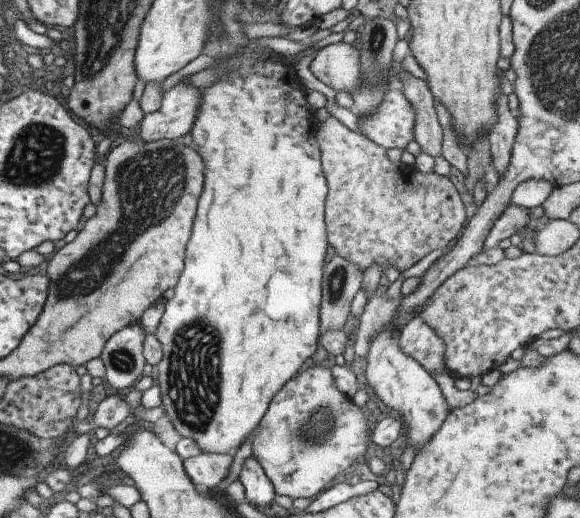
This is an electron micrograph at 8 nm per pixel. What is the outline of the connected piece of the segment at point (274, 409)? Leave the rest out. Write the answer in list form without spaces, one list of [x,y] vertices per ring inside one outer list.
[[[329,362],[322,366],[310,366],[291,376],[269,402],[265,418],[259,422],[253,438],[250,439],[252,457],[259,462],[276,495],[287,496],[293,500],[314,499],[325,491],[324,488],[335,477],[342,472],[347,473],[354,462],[364,461],[366,451],[373,446],[366,417],[349,397],[337,390],[331,375],[331,365]]]

